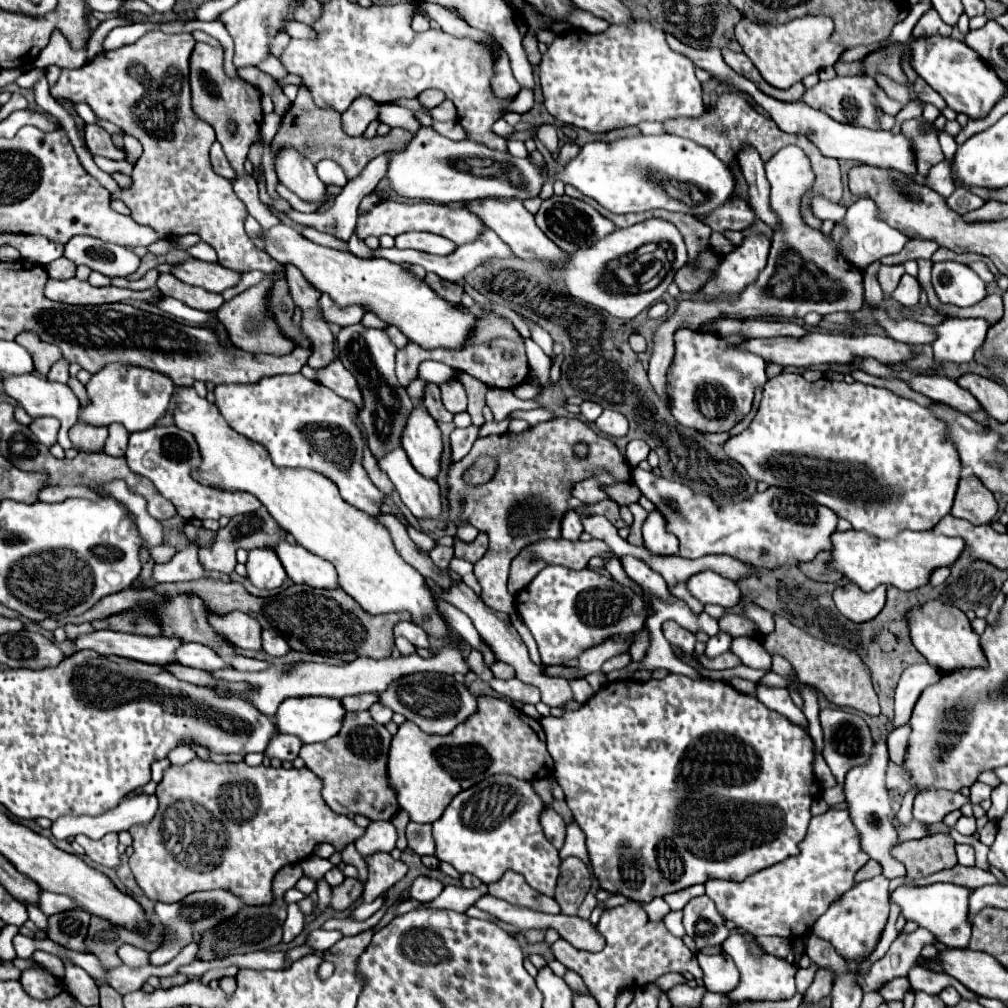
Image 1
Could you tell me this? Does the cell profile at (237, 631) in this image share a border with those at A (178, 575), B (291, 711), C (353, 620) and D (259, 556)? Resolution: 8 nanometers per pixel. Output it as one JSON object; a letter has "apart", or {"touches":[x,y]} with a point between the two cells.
{"A":"apart","B":"apart","C":{"touches":[243,612]},"D":"apart"}

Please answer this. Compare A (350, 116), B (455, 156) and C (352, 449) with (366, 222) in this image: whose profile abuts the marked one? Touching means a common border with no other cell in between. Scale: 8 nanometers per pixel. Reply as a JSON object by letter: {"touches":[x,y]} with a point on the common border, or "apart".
{"A":"apart","B":{"touches":[424,200]},"C":"apart"}

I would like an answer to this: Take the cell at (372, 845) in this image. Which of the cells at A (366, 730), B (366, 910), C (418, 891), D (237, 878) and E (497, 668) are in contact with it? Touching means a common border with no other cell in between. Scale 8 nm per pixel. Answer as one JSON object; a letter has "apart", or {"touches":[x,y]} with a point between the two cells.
{"A":{"touches":[381,820]},"B":"apart","C":"apart","D":{"touches":[359,836]},"E":"apart"}

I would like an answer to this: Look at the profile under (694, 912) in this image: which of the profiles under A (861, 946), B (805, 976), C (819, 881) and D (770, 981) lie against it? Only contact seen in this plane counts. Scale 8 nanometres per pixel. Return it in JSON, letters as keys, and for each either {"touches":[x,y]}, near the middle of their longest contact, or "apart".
{"A":"apart","B":"apart","C":{"touches":[715,906]},"D":{"touches":[726,938]}}

